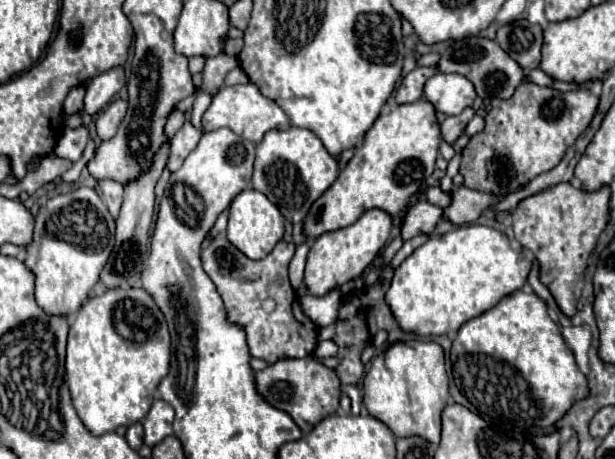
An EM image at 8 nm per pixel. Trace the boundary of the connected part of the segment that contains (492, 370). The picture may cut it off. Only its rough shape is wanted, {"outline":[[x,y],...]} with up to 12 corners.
{"outline":[[516,290],[450,352],[480,414],[552,428],[588,398],[560,326]]}

